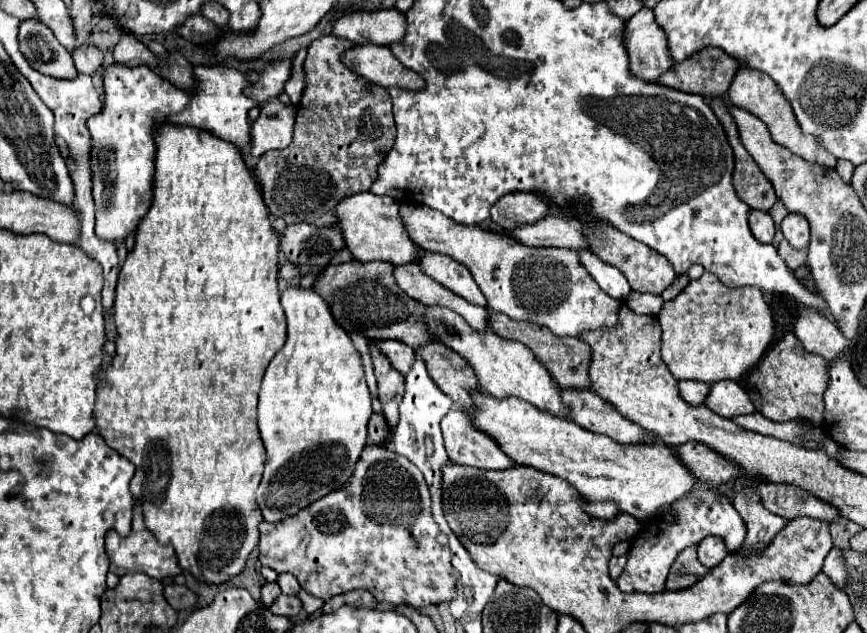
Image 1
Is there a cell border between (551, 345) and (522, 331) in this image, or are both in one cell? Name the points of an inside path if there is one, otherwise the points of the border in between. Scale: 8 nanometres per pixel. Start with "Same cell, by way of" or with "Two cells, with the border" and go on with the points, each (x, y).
Same cell, by way of (538, 339)

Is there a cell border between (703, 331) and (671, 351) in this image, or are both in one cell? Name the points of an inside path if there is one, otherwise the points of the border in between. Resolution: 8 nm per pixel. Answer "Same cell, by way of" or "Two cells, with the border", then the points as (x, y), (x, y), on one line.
Same cell, by way of (686, 347)

